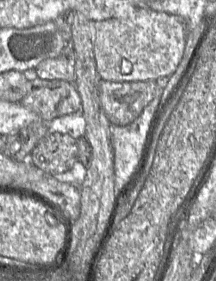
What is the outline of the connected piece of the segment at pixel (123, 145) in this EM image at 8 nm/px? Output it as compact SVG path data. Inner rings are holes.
M156 96L129 125L111 125L118 198L128 189L142 166L160 101L161 97Z

